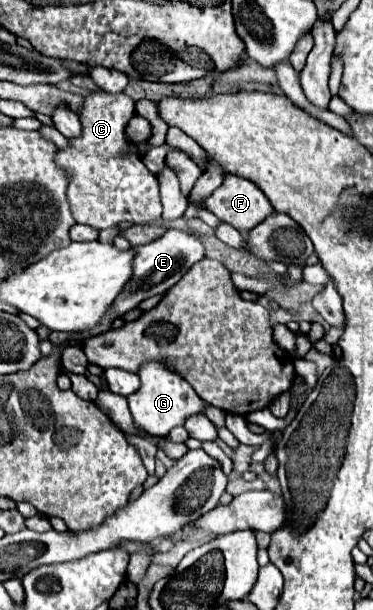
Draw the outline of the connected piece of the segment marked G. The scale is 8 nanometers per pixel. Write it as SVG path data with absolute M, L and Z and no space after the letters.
M153 361L153 363L143 363L139 367L141 377L141 387L139 391L135 391L135 395L129 395L129 409L133 413L135 423L145 429L151 435L169 435L169 431L177 425L183 425L183 421L193 415L193 413L201 413L205 401L199 399L199 395L189 387L189 383L185 383L185 379L181 379L181 375L173 373L171 367L167 363L161 361Z

